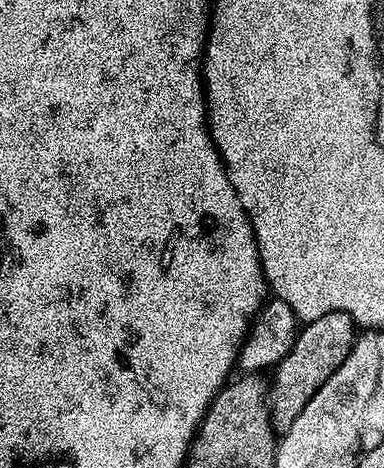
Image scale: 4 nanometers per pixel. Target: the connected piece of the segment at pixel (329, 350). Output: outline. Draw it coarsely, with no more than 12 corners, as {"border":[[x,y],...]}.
{"border":[[345,313],[300,326],[267,385],[284,435],[347,359],[358,326]]}

